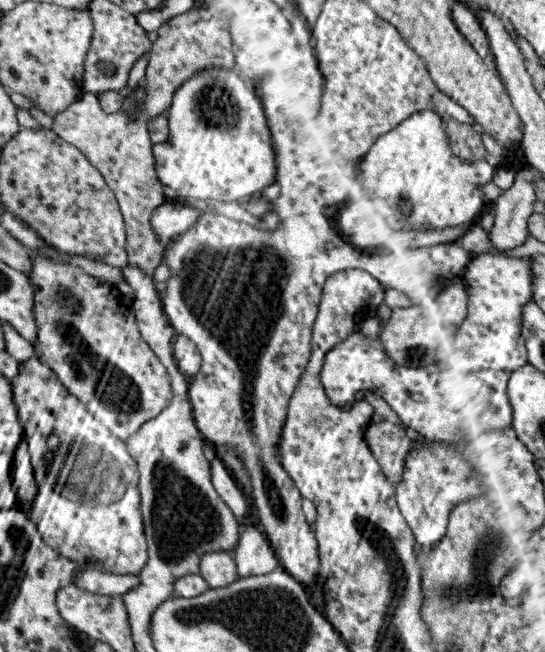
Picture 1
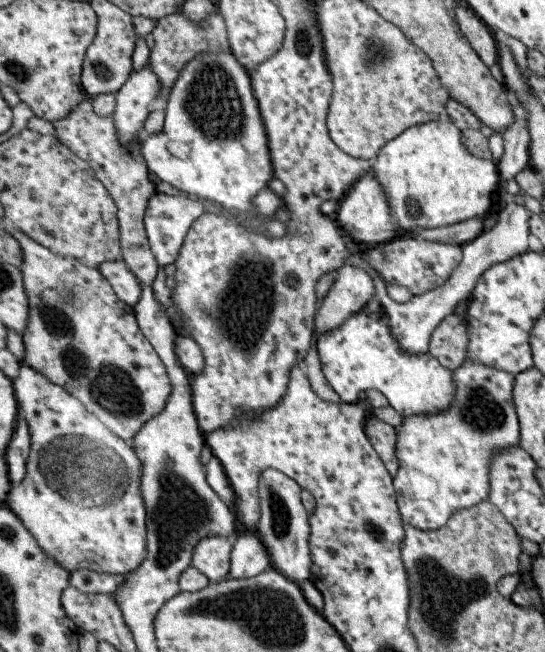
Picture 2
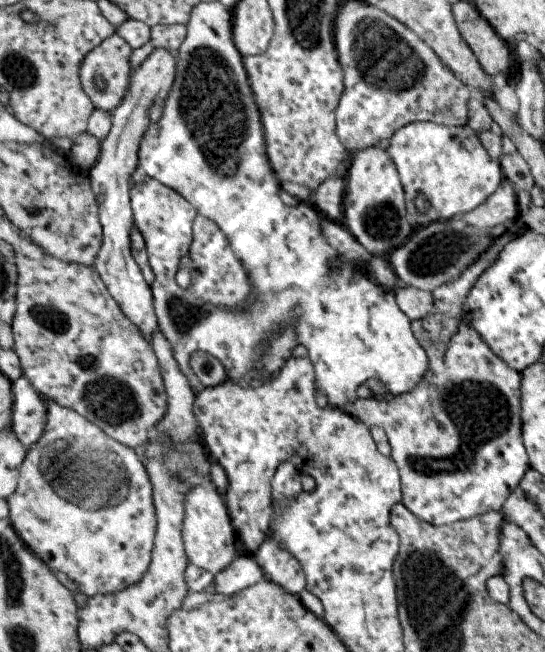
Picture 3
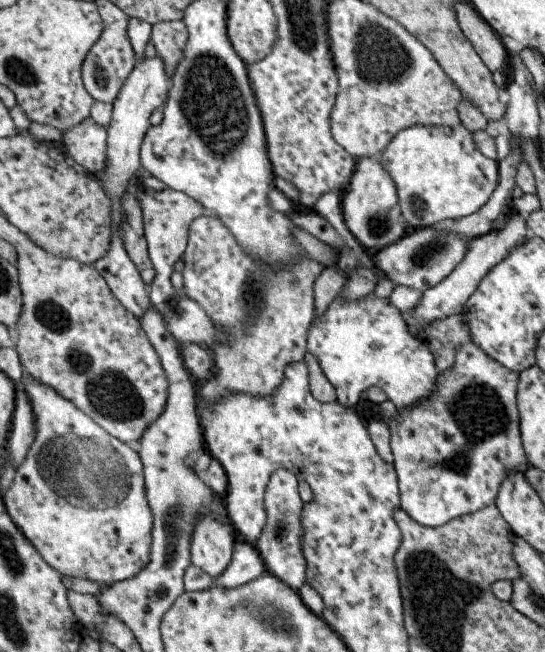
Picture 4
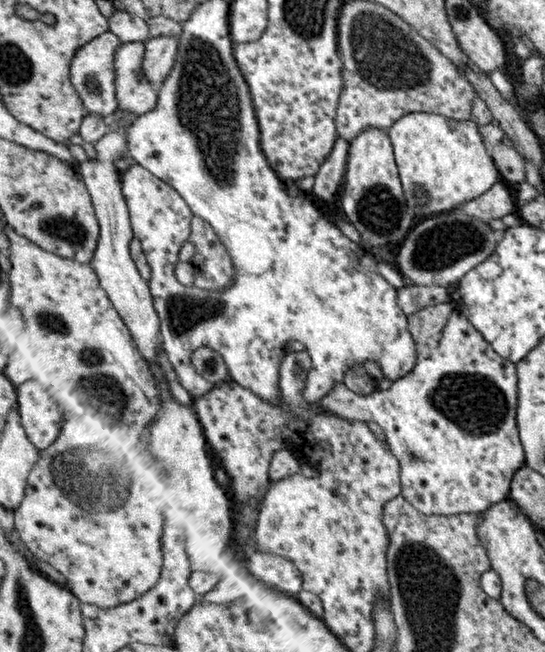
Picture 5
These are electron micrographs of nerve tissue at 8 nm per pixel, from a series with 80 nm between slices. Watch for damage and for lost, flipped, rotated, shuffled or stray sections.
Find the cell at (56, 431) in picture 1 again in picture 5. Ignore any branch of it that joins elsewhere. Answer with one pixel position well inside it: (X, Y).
(91, 510)

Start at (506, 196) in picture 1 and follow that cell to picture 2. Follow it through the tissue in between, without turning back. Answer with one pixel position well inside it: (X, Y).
(413, 323)

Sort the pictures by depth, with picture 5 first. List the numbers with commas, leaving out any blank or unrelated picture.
5, 3, 4, 2, 1

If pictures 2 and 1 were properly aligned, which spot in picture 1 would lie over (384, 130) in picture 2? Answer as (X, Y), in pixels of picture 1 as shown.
(382, 126)

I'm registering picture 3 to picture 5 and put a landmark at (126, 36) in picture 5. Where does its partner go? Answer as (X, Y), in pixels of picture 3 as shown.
(131, 42)

